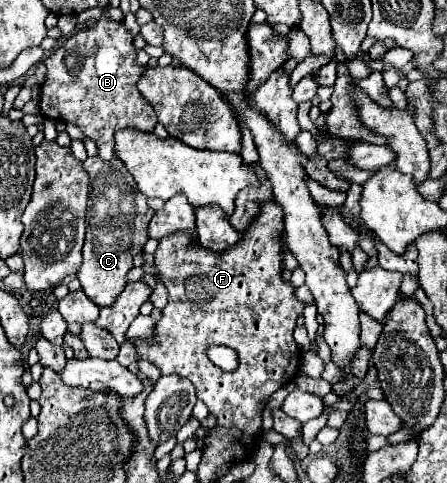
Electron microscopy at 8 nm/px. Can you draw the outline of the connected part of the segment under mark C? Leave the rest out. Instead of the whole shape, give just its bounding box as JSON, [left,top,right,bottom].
[77,163,155,307]

